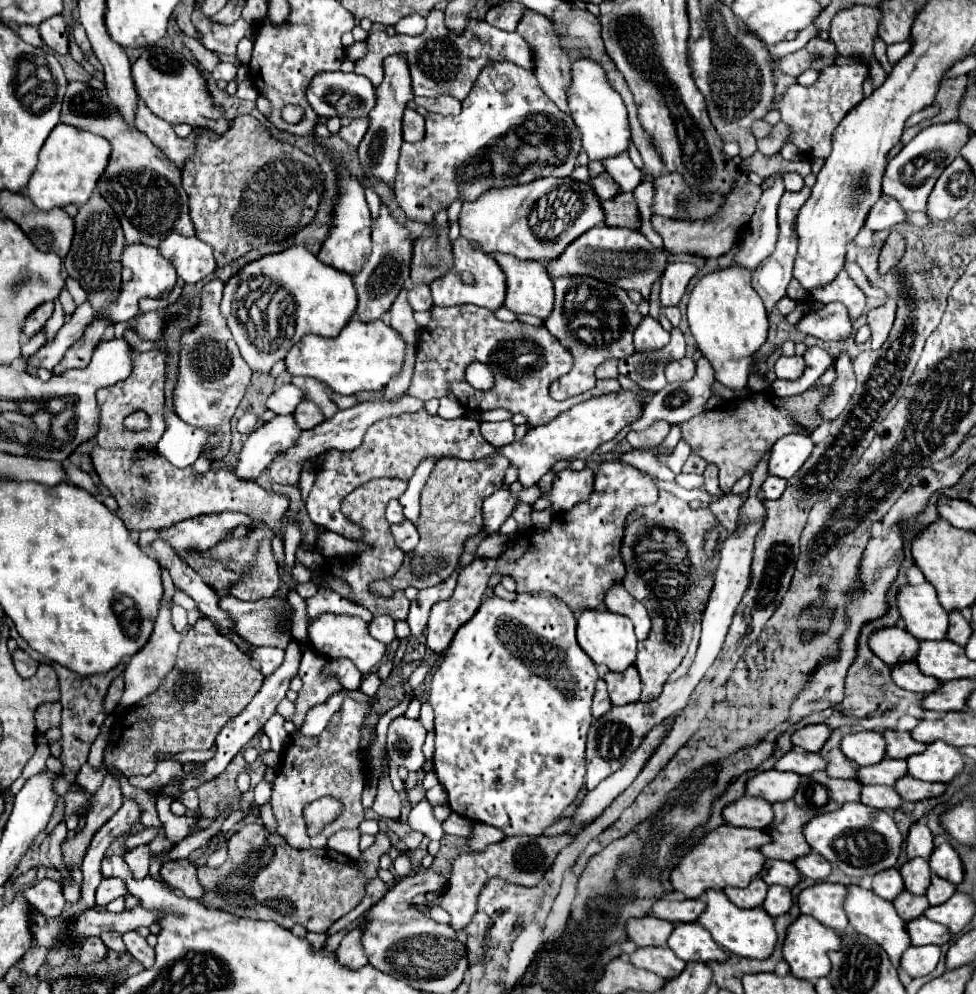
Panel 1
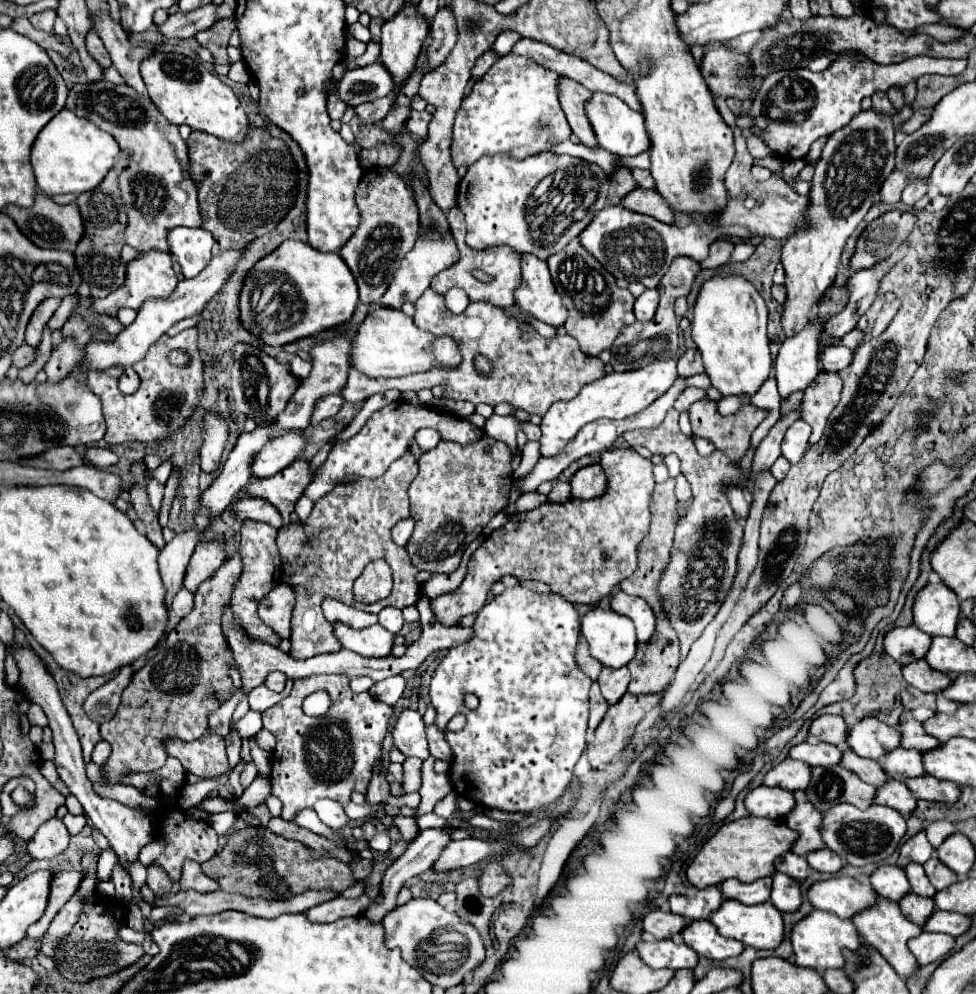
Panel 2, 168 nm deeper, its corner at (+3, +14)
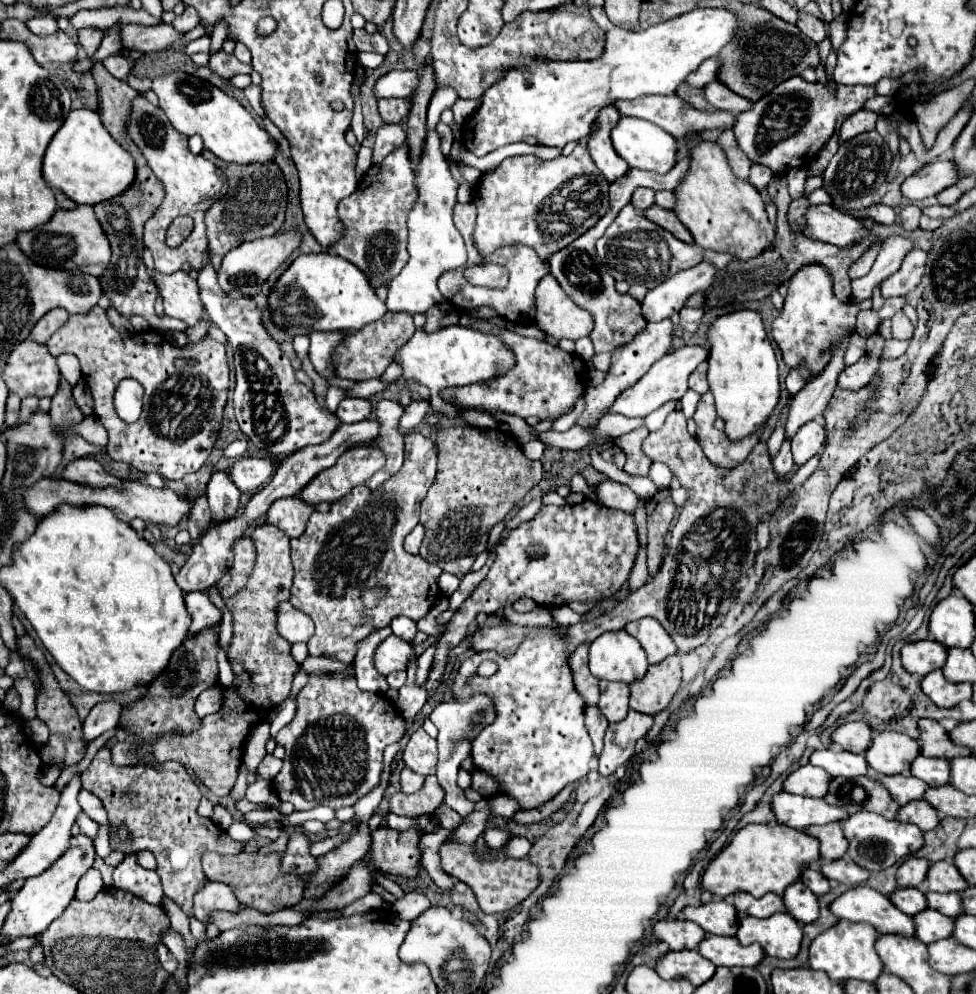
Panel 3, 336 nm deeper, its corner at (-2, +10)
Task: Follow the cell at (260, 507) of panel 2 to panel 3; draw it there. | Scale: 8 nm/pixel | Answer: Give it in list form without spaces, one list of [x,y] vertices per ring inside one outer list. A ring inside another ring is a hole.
[[[300,496],[280,498],[270,506],[268,522],[276,524],[288,538],[298,538],[304,532],[314,508],[314,504],[304,502]]]

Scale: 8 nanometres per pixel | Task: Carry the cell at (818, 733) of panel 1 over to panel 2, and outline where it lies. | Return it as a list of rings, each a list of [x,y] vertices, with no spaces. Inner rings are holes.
[[[823,714],[819,718],[815,718],[809,726],[809,736],[819,740],[819,742],[827,742],[827,744],[841,744],[847,738],[847,726],[845,720],[841,716],[831,716],[831,714]]]

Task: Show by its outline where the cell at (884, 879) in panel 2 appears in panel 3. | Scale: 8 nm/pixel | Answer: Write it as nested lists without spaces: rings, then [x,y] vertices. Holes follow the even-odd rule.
[[[912,888],[912,890],[896,890],[890,900],[892,900],[892,904],[896,908],[900,908],[908,916],[916,916],[922,910],[928,908],[928,900],[926,900],[926,896],[918,888]]]

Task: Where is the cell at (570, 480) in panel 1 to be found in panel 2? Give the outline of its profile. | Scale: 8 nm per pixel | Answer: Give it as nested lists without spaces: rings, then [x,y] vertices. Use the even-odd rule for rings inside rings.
[[[589,464],[581,470],[577,470],[573,474],[573,478],[569,480],[569,484],[571,484],[571,496],[573,498],[589,500],[589,498],[597,498],[599,494],[605,492],[607,476],[603,474],[599,464]]]

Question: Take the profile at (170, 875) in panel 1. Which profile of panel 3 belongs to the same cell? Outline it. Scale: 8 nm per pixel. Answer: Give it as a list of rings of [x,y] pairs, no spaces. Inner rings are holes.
[[[206,880],[206,884],[196,892],[196,898],[194,898],[194,916],[202,924],[208,924],[210,914],[216,912],[216,910],[238,912],[240,904],[238,904],[238,900],[236,900],[236,896],[234,896],[230,886]]]

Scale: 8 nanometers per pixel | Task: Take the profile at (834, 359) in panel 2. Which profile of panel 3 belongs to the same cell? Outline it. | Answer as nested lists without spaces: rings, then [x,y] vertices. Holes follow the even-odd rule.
[[[868,354],[862,356],[854,366],[840,372],[838,388],[856,392],[856,390],[868,386],[870,380],[874,378],[876,370],[878,370],[878,364],[880,364],[880,358],[874,358],[874,356],[868,356]]]

